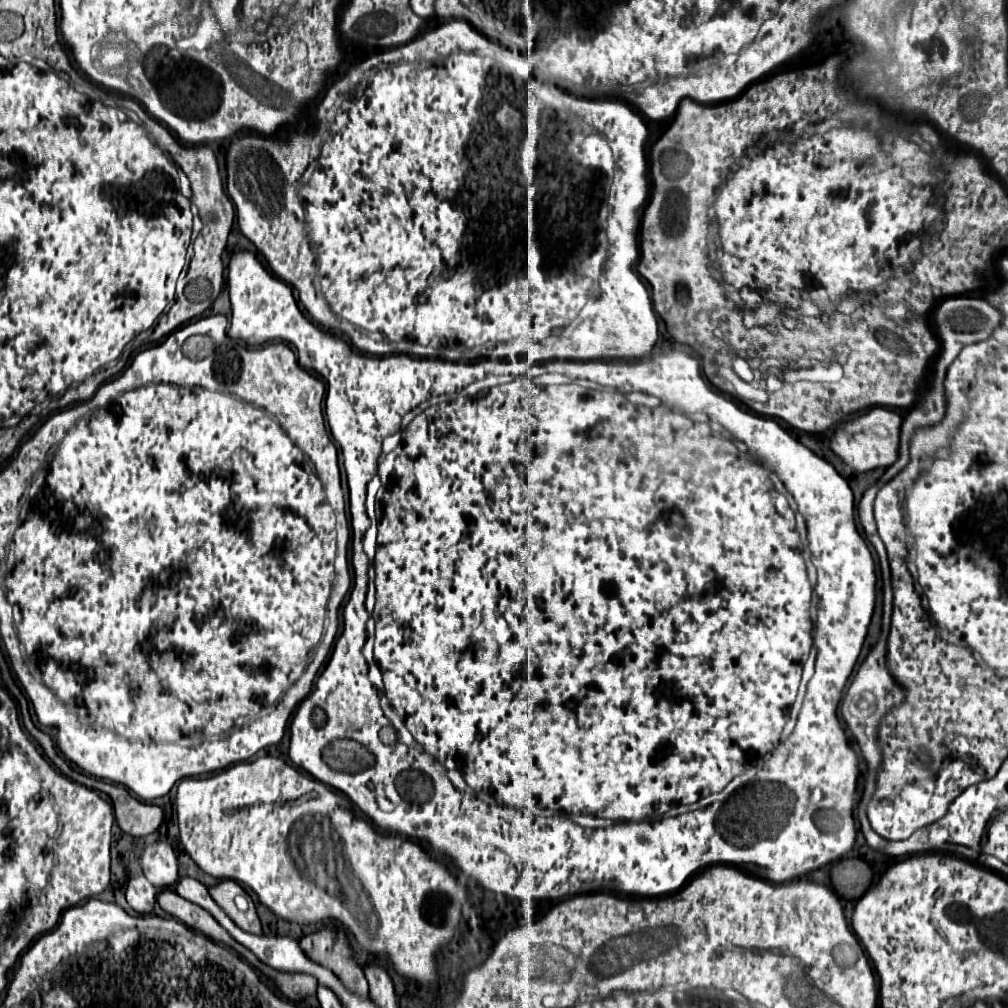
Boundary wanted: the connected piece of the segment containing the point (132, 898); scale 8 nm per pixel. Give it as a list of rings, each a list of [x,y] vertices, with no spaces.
[[[135,877],[127,883],[127,903],[141,915],[153,913],[153,907],[157,903],[155,887],[145,877]]]

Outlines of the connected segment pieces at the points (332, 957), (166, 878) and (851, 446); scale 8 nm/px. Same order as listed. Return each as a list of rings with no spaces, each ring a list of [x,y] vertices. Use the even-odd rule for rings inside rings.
[[[325,927],[323,931],[311,933],[299,941],[303,953],[317,965],[331,969],[339,981],[355,995],[367,997],[367,979],[363,969],[355,963],[351,947],[343,933],[333,927]]]
[[[157,841],[153,845],[149,845],[141,857],[141,867],[145,877],[161,891],[167,889],[171,885],[177,883],[179,879],[179,865],[177,865],[177,855],[173,853],[173,849],[163,843]]]
[[[875,407],[855,419],[841,423],[831,439],[831,449],[855,471],[863,473],[877,467],[889,467],[897,461],[899,455],[899,433],[903,419],[883,407]]]

